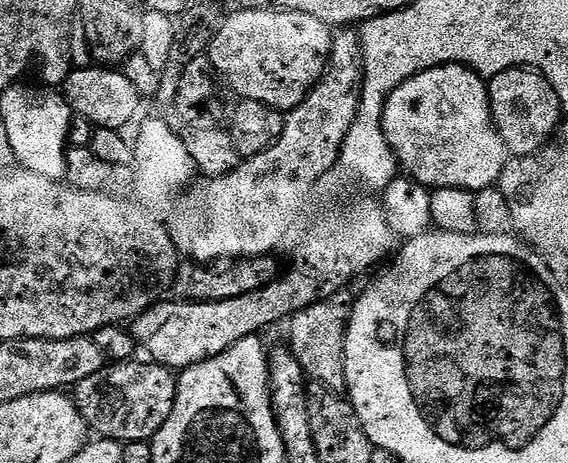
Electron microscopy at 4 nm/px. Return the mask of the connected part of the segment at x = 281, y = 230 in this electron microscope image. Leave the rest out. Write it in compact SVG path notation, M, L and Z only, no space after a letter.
M337 29L323 76L294 109L287 111L280 139L266 152L243 159L234 172L189 185L171 207L172 222L167 227L177 251L193 263L211 264L272 254L275 246L283 247L304 201L342 152L350 124L358 116L363 87L359 29Z

